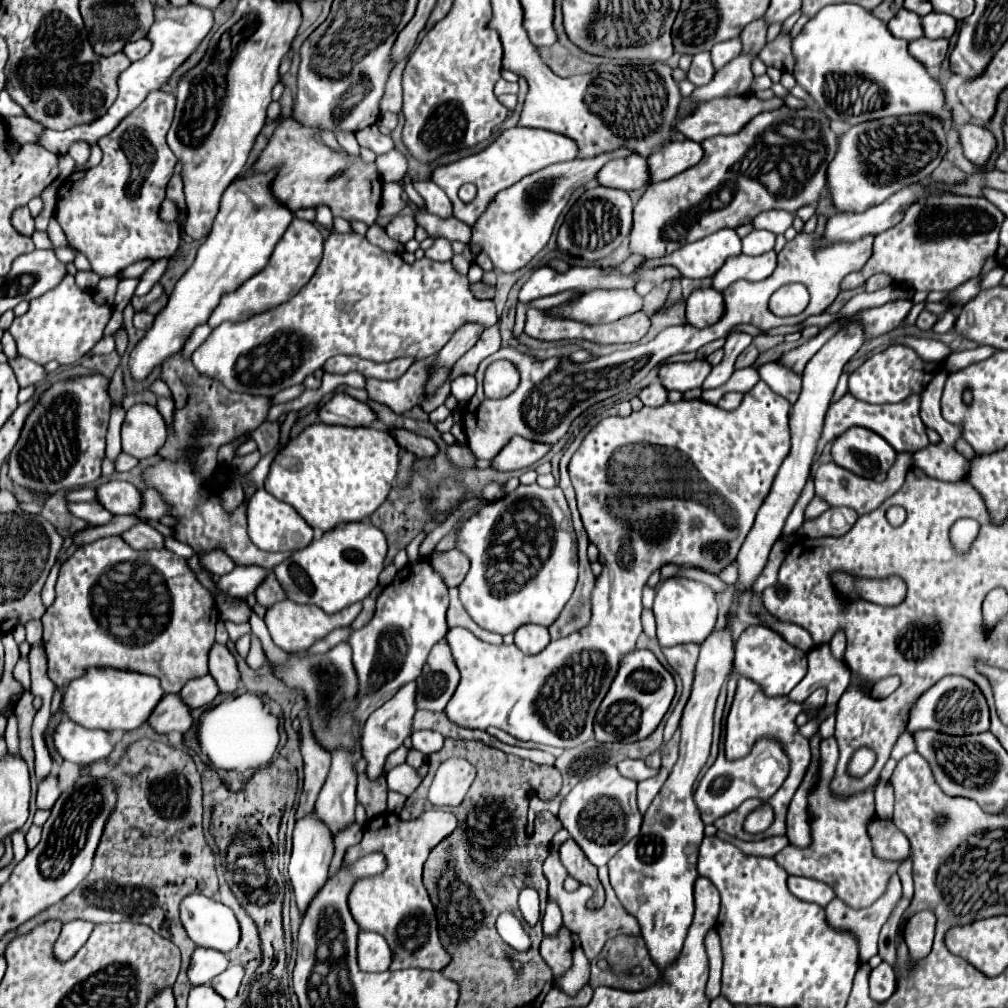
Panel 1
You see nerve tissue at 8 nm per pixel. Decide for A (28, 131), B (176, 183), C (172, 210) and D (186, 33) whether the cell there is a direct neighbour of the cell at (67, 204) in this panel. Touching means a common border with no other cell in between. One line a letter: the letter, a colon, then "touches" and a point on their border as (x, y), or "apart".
A: apart
B: touches (167, 185)
C: touches (161, 217)
D: touches (129, 113)

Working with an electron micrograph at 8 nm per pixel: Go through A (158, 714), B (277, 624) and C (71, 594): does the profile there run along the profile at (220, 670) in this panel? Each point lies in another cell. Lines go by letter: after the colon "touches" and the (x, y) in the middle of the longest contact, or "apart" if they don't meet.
A: apart
B: apart
C: touches (207, 657)

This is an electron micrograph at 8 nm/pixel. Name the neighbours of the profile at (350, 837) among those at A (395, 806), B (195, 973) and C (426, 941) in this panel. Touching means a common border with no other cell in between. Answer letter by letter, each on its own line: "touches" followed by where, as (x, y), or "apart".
A: apart
B: apart
C: touches (353, 845)

